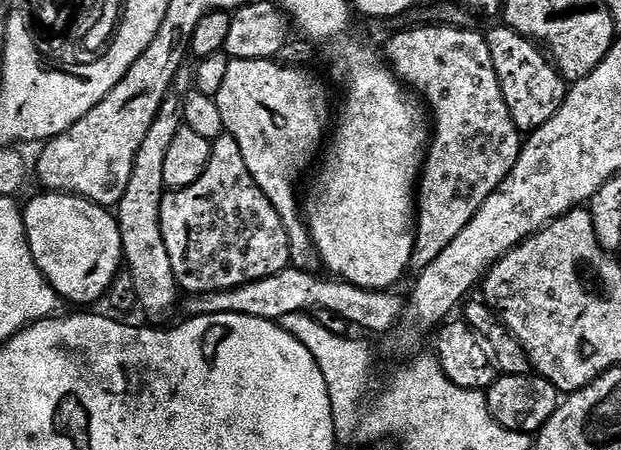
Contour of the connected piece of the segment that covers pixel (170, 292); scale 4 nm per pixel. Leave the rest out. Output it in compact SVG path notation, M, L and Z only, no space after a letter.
M183 68L174 77L174 85L170 94L160 104L160 112L156 112L156 120L152 120L152 128L148 128L148 136L140 144L140 152L136 152L136 164L132 164L132 176L128 176L128 188L124 188L124 196L120 196L116 207L116 217L122 241L122 257L125 269L132 276L132 284L136 284L136 296L141 313L151 318L151 323L158 324L174 310L178 302L180 287L172 272L172 259L168 257L168 248L164 245L164 234L160 232L160 204L162 195L167 193L164 184L164 159L168 156L168 148L176 137L176 132L184 125L186 95L192 90L192 74Z

